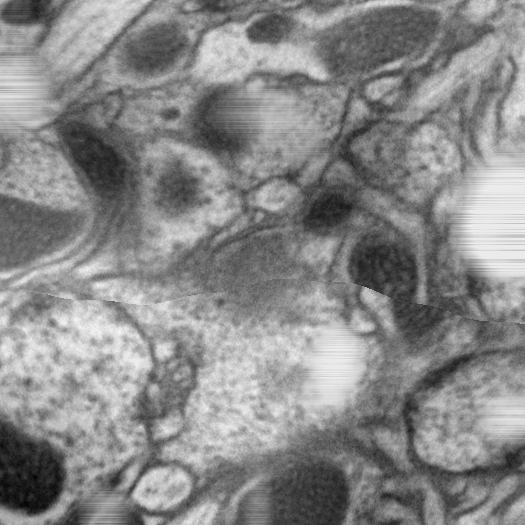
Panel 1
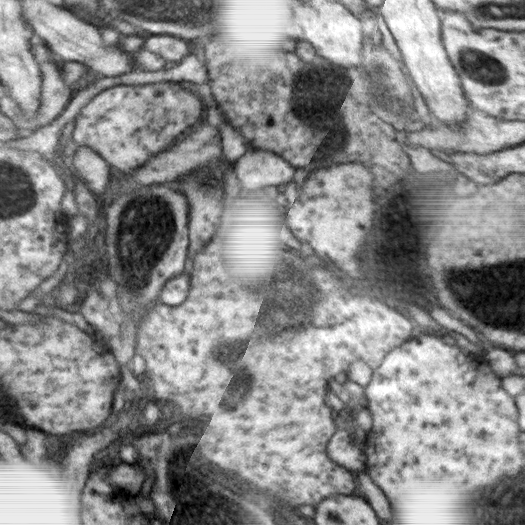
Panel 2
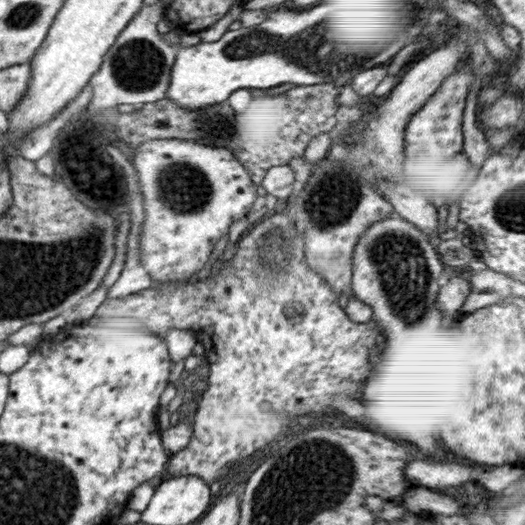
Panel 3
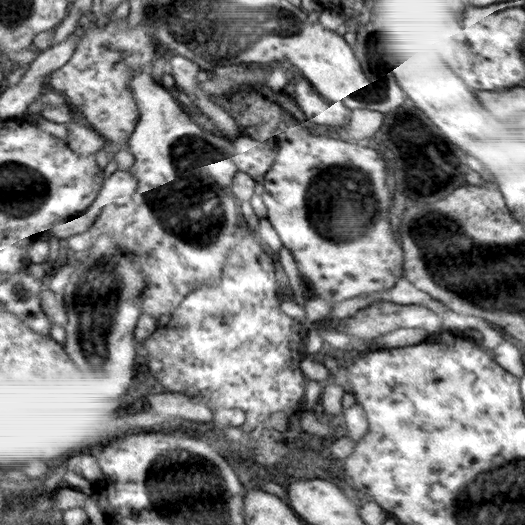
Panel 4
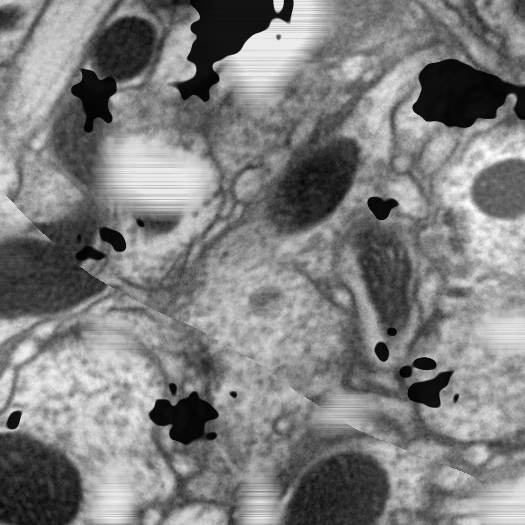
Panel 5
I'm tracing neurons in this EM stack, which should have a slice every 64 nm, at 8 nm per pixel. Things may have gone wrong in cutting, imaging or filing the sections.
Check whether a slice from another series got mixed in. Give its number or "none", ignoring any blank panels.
none

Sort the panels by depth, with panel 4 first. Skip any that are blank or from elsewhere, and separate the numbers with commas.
4, 5, 3, 1, 2

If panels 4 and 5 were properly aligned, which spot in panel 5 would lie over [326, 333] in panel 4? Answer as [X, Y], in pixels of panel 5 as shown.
[180, 344]

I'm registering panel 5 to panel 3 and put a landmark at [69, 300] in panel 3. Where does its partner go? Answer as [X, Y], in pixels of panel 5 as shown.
[84, 303]

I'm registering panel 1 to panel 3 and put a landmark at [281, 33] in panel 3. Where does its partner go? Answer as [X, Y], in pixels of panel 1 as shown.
[304, 22]

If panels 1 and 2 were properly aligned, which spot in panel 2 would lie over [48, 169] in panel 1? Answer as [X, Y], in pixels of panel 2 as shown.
[469, 224]

